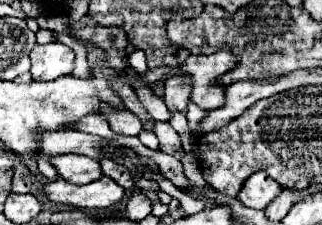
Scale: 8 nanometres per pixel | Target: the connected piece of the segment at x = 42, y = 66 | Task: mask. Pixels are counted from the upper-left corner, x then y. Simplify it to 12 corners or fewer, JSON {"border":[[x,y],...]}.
{"border":[[58,42],[30,52],[32,80],[74,70],[74,50]]}

